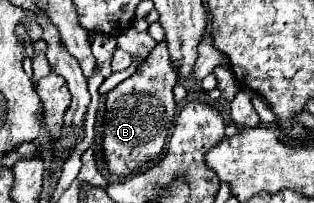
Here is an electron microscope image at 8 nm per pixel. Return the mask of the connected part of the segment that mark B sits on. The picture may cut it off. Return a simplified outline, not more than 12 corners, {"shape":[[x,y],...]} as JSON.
{"shape":[[158,42],[106,94],[102,150],[128,176],[160,156],[178,70]]}

